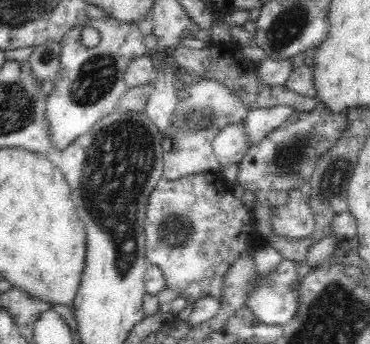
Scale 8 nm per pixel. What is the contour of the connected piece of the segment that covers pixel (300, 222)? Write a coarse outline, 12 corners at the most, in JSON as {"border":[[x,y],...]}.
{"border":[[300,190],[271,210],[274,233],[304,239],[315,217]]}

